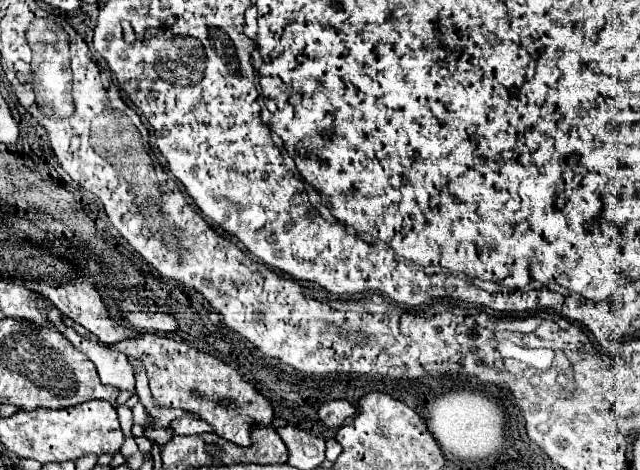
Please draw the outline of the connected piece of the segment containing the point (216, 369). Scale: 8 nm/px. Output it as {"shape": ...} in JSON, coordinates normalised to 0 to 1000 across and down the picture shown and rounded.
{"shape":[[[228,709],[206,721],[191,721],[175,734],[188,751],[222,768],[234,832],[253,866],[278,866],[306,879],[316,896],[334,909],[334,917],[375,951],[391,951],[391,917],[397,904],[422,909],[428,874],[422,857],[391,815],[384,815],[369,785],[344,764],[309,747],[291,730],[278,730],[241,709]]]}

